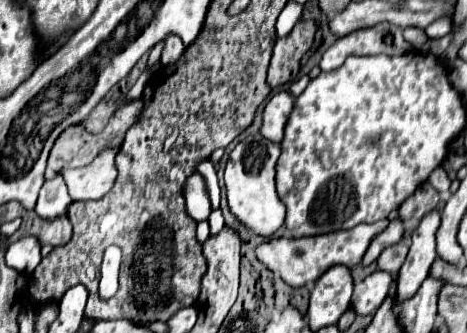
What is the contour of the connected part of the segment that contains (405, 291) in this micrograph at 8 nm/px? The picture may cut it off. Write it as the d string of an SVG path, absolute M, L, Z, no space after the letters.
M430 211L418 225L418 229L412 233L412 245L408 251L408 257L402 265L402 269L396 275L396 297L394 305L402 305L404 301L412 299L418 289L422 287L422 281L428 277L430 263L436 259L436 239L434 233L440 225L440 213Z

